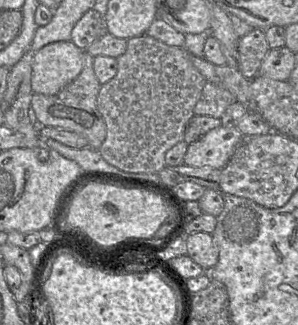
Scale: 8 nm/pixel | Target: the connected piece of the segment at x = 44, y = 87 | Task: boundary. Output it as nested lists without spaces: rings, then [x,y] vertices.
[[[71,40],[50,43],[36,51],[32,61],[33,93],[55,95],[81,72],[84,50]]]

